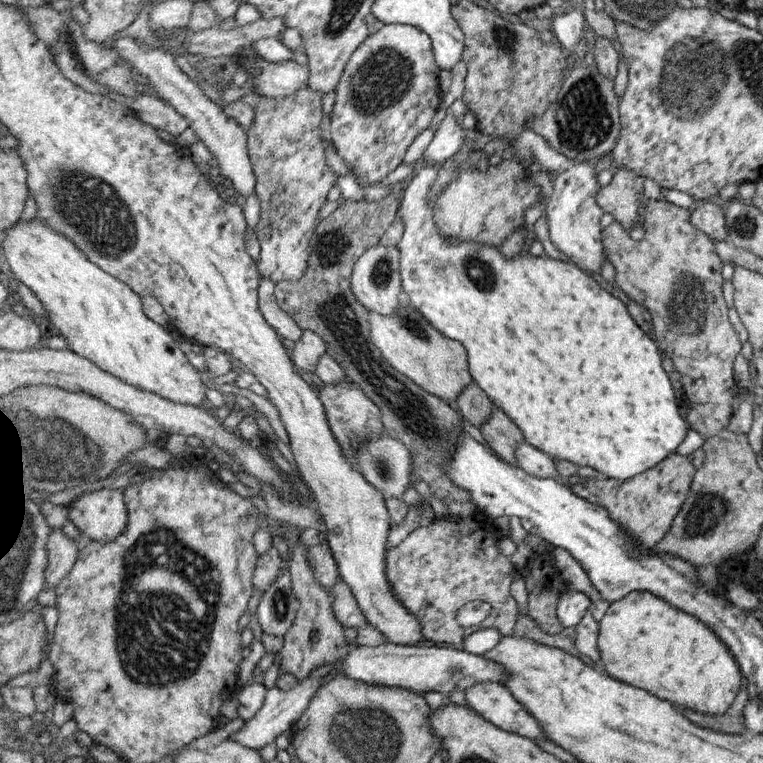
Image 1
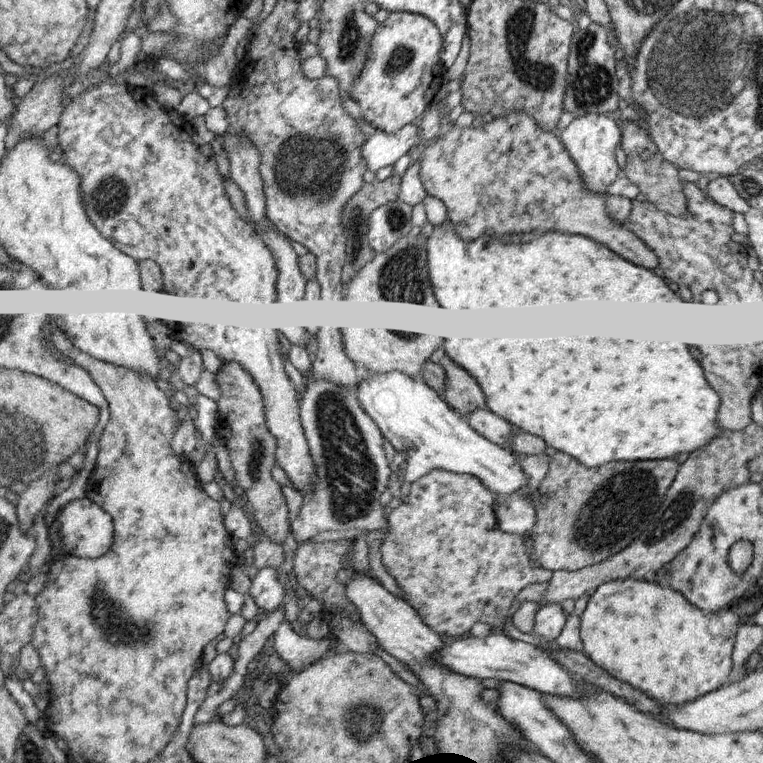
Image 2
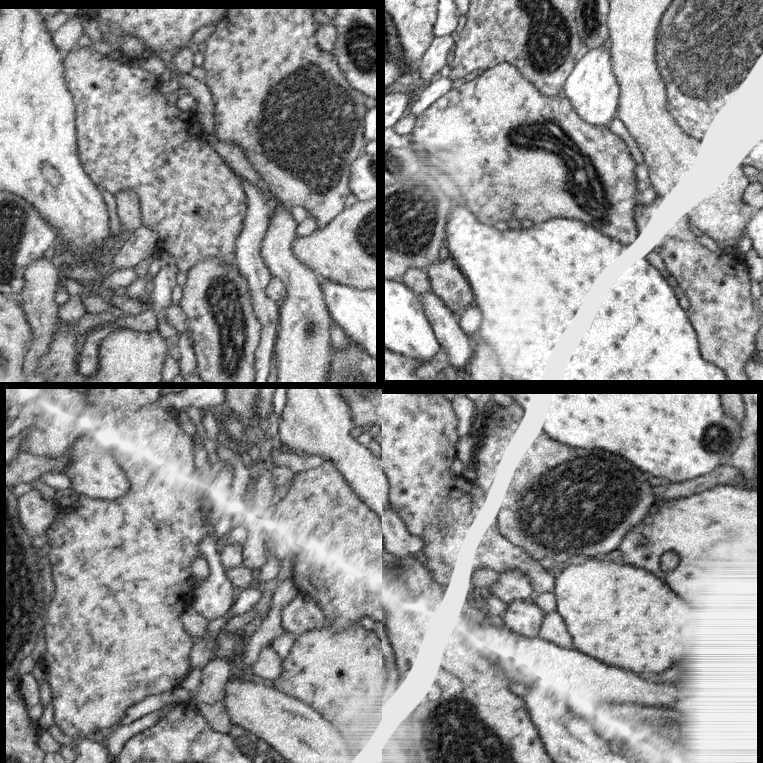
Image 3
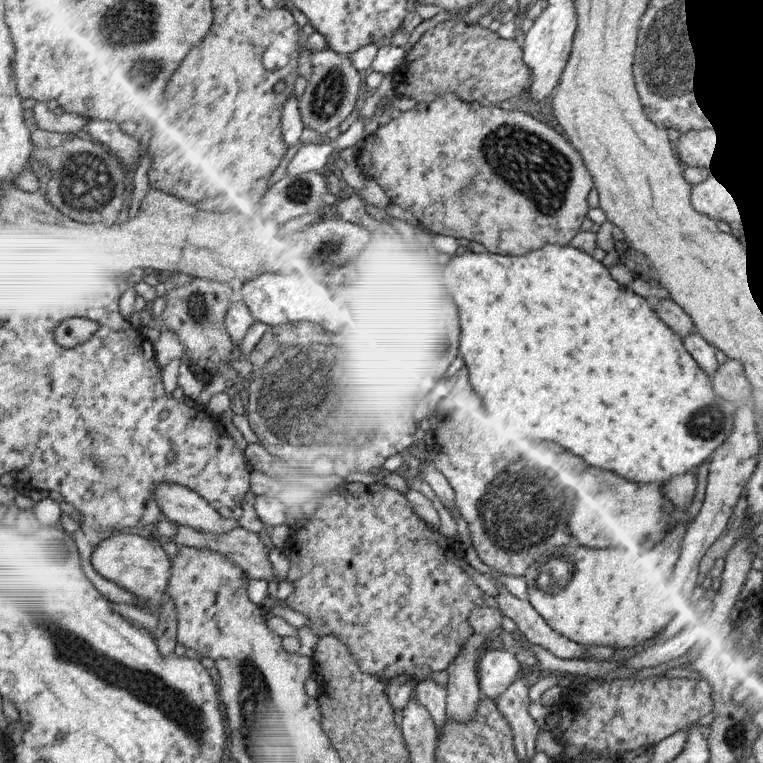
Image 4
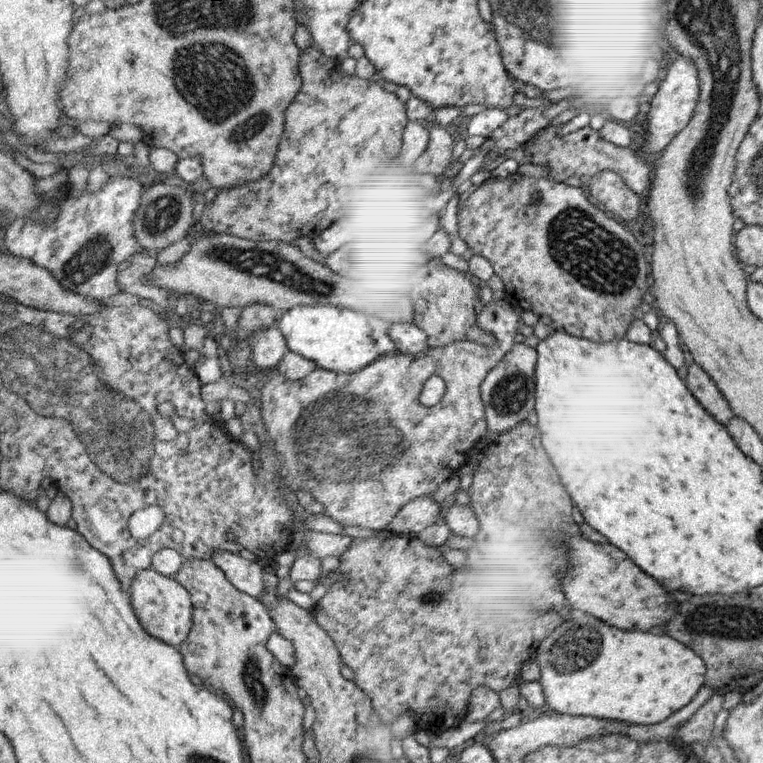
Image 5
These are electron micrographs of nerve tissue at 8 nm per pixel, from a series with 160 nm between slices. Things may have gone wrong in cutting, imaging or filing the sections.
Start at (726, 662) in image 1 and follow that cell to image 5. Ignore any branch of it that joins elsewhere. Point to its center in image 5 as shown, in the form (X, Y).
(640, 678)

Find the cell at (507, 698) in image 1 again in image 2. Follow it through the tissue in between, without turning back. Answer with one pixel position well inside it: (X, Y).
(521, 706)

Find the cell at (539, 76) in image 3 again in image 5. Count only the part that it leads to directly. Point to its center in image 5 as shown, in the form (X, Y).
(583, 153)

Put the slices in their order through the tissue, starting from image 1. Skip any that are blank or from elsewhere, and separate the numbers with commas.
1, 2, 3, 4, 5

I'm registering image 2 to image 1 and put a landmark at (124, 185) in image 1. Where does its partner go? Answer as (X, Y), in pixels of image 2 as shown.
(133, 160)

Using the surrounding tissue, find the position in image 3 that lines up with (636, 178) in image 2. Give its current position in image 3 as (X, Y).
(631, 155)

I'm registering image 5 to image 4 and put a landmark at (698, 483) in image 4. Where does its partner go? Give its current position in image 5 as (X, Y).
(744, 591)

